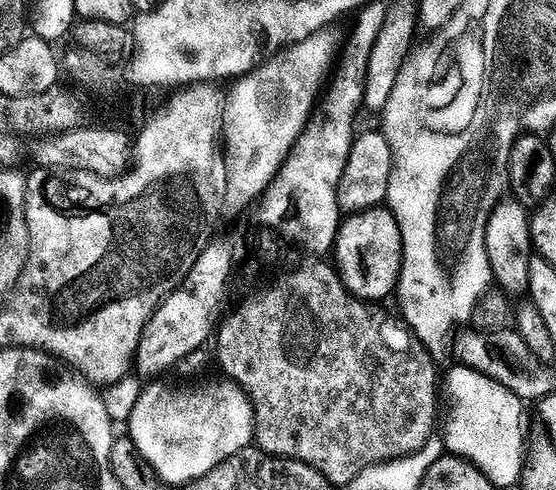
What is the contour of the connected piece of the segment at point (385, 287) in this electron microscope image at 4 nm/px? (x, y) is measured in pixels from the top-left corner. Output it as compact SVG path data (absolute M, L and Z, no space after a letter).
M384 206L350 215L340 224L335 244L336 270L350 295L362 301L385 299L396 292L401 278L401 230L393 212Z

